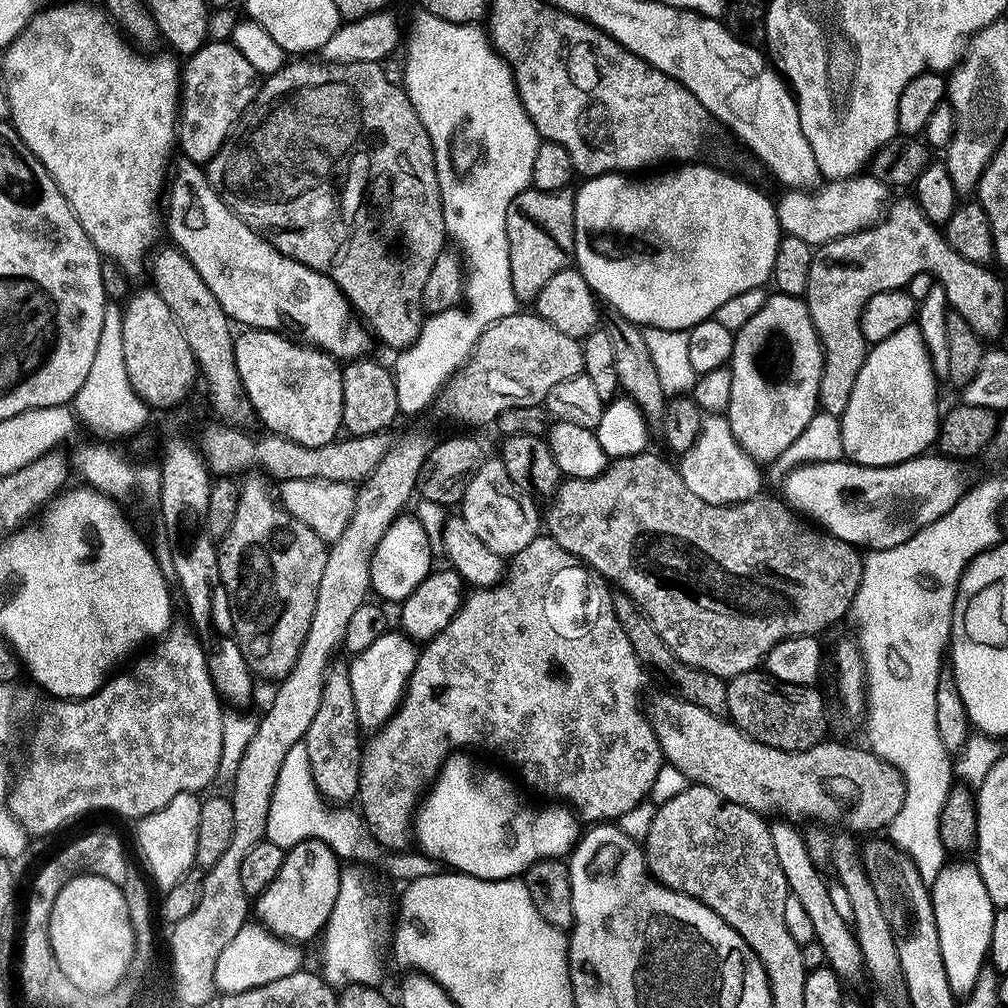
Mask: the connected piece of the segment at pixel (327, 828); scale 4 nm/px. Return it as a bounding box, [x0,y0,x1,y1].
[265,742,366,860]

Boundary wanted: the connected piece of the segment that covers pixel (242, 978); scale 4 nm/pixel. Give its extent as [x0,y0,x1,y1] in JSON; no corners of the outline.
[215,922,302,993]

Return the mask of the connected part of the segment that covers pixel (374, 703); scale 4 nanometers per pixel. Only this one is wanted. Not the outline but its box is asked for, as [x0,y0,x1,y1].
[346,630,418,717]

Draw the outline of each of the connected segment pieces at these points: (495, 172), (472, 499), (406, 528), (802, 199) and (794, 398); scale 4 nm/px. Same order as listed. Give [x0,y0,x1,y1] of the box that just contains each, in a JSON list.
[[394,10,542,414],[462,458,542,558],[368,514,434,602],[776,174,892,248],[726,292,824,466]]

